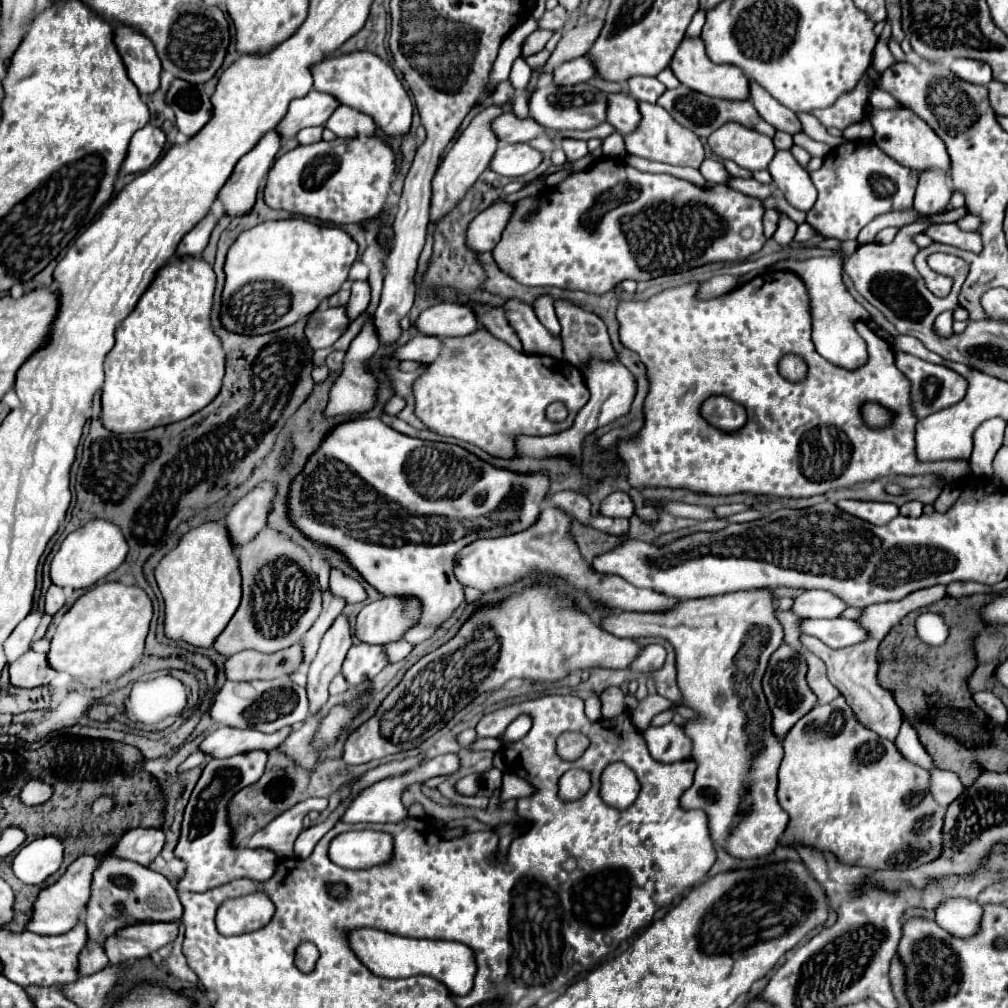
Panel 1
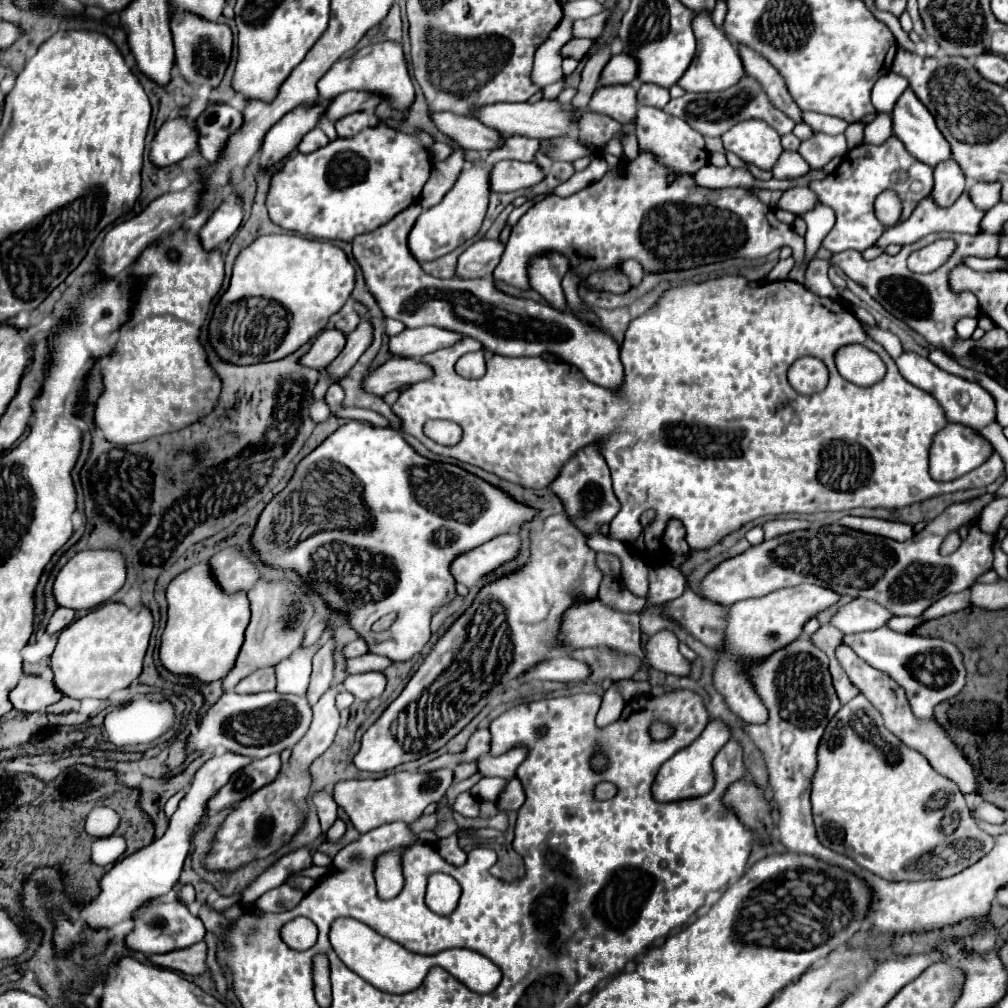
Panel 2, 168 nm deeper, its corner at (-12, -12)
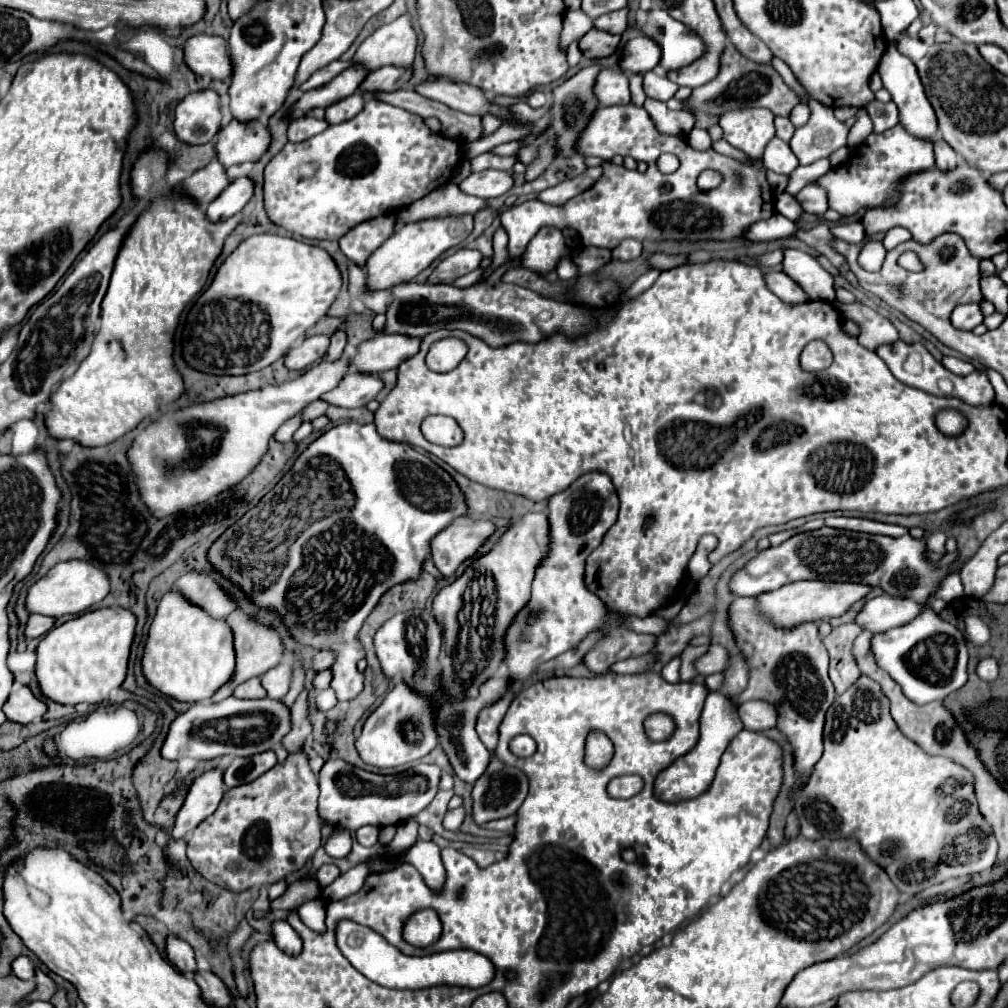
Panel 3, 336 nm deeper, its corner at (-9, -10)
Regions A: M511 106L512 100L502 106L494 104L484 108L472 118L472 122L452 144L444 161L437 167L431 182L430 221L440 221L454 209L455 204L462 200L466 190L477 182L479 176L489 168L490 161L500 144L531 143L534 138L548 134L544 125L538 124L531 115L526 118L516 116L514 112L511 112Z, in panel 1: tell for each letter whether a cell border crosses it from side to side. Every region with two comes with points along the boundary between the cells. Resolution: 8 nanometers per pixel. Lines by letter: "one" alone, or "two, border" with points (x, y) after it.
A: two, border (510, 112), (505, 112), (493, 123), (493, 128), (501, 143)

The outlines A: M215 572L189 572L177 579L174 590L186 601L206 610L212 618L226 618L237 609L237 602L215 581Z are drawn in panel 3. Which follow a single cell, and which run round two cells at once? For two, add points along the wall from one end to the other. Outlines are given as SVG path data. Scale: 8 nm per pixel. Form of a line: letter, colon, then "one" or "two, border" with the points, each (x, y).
A: one

